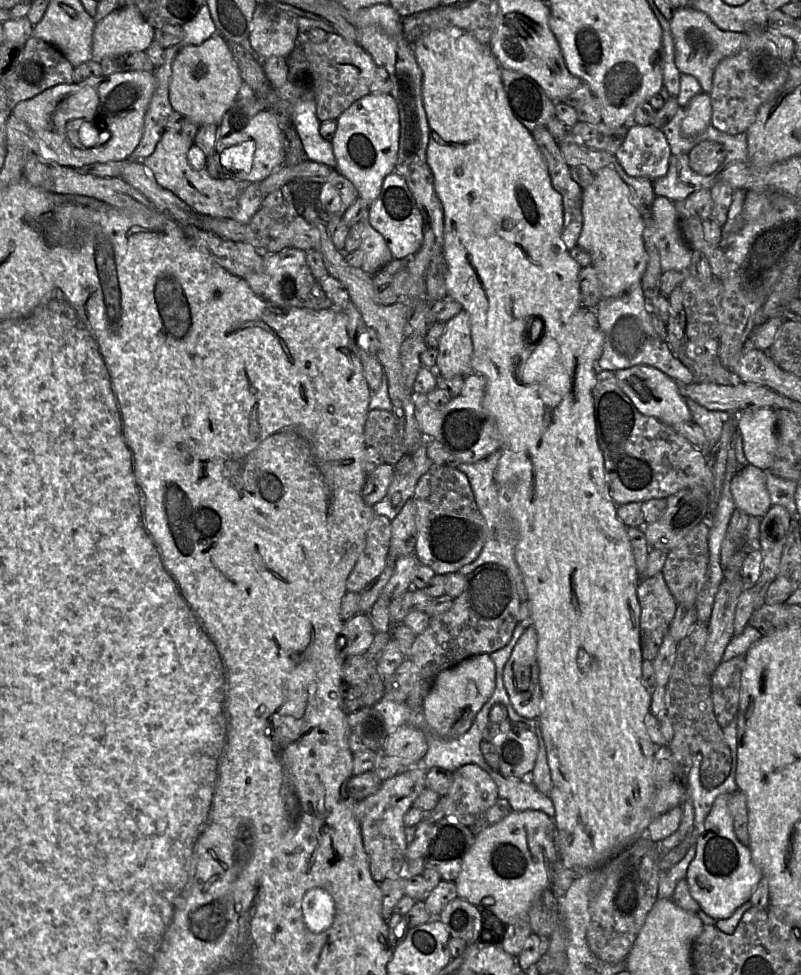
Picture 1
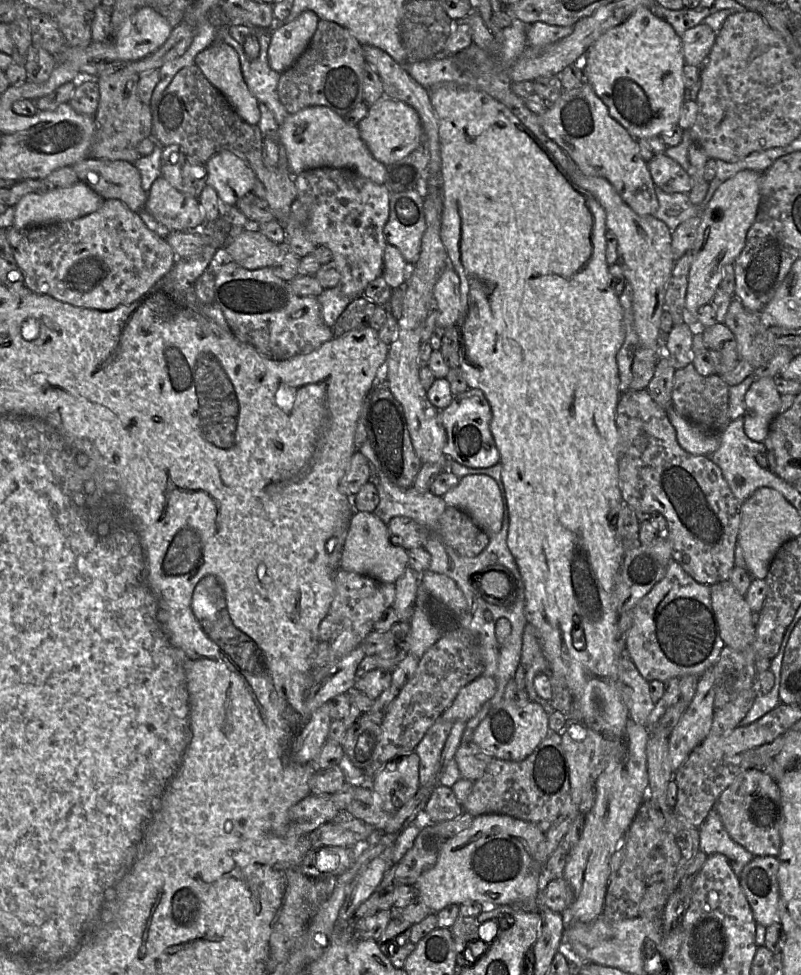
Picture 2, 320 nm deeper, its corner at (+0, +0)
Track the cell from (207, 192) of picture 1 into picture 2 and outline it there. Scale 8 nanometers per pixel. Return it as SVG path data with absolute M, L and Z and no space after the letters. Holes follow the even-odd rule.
M162 176L152 183L145 208L170 232L197 231L205 223L199 200L178 191Z

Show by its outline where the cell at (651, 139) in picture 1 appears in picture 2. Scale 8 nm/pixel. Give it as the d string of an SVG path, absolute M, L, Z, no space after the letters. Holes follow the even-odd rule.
M665 153L654 156L647 162L655 186L664 192L689 194L692 188L688 173Z

